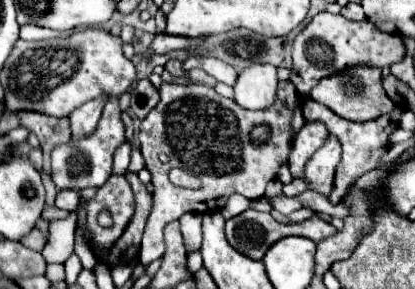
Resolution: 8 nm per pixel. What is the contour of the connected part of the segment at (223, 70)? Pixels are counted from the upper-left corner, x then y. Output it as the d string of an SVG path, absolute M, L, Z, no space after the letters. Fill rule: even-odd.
M191 55L191 57L187 57L183 61L183 71L189 71L193 67L201 67L211 77L215 77L217 81L221 81L225 85L233 85L235 83L237 69L233 69L231 65L227 65L225 61L219 61L215 57L195 57L195 55Z

